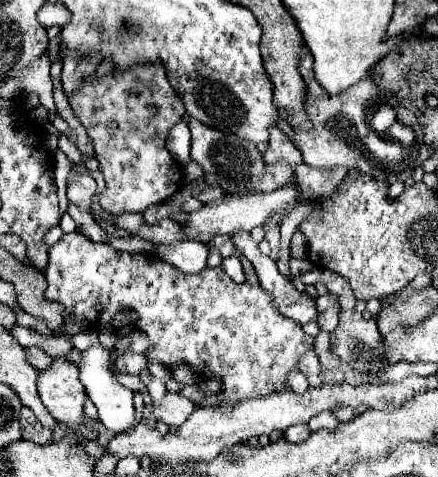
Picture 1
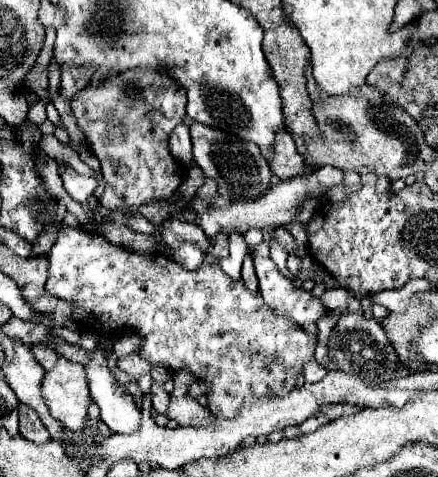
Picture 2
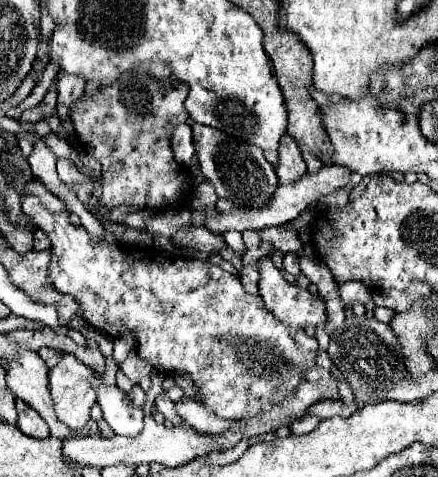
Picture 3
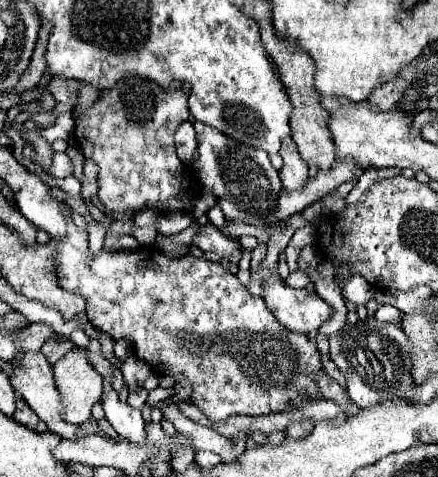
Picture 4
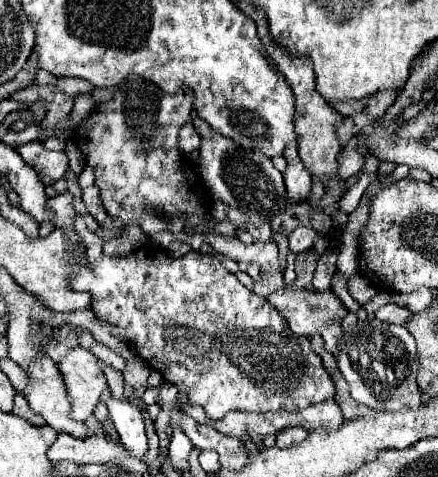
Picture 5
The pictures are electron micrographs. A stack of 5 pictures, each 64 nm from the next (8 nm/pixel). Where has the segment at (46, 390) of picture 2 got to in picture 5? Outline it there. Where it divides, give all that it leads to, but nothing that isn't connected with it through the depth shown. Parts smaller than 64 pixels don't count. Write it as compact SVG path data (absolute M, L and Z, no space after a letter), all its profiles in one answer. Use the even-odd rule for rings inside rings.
M76 346L58 364L70 398L70 418L86 422L106 386L100 360L86 348Z

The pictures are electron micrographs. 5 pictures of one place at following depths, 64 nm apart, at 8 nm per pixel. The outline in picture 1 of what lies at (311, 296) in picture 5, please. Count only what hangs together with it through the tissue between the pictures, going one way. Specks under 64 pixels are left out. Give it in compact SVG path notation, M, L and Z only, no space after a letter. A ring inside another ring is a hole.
M248 232L232 234L232 242L240 250L240 254L252 262L252 266L258 274L260 286L272 296L272 302L276 304L276 308L282 316L286 316L298 324L306 324L306 322L318 318L316 302L308 294L298 292L294 288L294 284L278 272L276 262L272 258L266 258L258 250L258 244L250 238Z

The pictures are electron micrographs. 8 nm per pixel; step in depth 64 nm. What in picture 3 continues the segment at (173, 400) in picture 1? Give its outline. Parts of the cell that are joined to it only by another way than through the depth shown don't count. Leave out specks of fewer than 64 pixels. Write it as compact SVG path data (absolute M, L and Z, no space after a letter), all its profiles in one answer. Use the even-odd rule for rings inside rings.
M192 398L180 400L176 404L176 412L188 426L192 426L200 432L208 432L208 434L220 434L226 428L230 428L230 424L234 424L232 420L222 420L216 414L208 412L202 402L196 402Z

